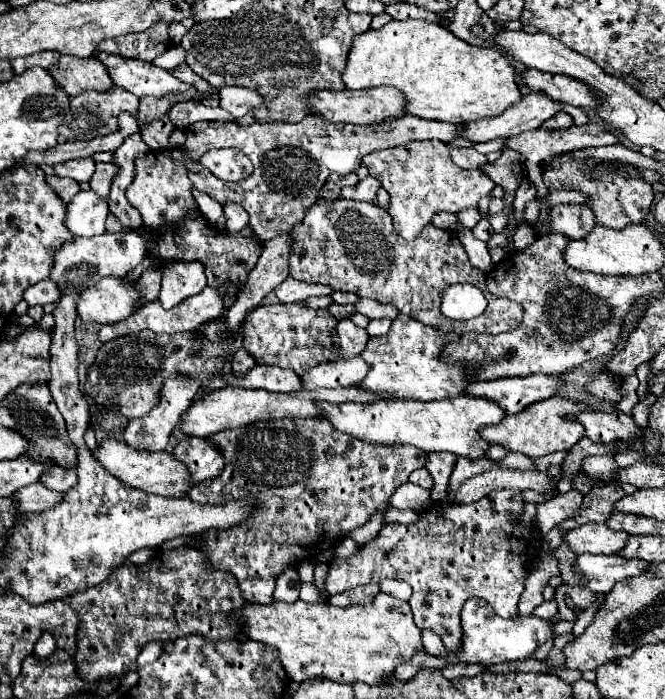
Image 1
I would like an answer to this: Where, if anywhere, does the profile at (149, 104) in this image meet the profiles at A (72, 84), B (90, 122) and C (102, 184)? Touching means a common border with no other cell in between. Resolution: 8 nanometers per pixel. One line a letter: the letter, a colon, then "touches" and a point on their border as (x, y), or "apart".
A: apart
B: touches (138, 106)
C: apart

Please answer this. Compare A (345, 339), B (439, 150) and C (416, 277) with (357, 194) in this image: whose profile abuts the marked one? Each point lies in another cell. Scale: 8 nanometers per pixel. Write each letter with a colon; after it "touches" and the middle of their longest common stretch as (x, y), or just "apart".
A: apart
B: touches (377, 179)
C: touches (358, 200)

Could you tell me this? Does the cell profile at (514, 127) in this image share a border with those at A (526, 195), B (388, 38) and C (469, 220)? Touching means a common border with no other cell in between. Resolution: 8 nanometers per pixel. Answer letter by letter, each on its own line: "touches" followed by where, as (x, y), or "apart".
A: apart
B: touches (496, 115)
C: apart

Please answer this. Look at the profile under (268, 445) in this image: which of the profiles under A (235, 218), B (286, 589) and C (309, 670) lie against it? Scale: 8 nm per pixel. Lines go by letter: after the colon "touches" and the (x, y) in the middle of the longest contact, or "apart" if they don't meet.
A: apart
B: touches (278, 577)
C: touches (260, 603)

